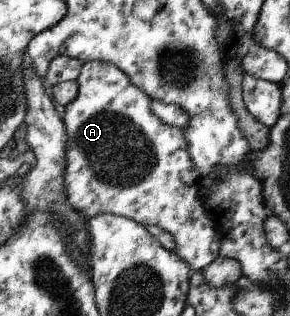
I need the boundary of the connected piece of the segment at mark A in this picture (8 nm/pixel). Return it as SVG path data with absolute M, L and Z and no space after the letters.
M98 60L87 61L83 64L81 76L76 81L79 86L78 94L70 104L65 106L64 114L64 123L69 135L68 153L66 154L68 165L65 169L65 189L66 198L69 199L70 206L73 206L74 210L80 212L81 217L86 220L101 214L113 214L134 219L147 228L150 225L160 226L162 230L166 230L174 238L176 246L173 250L189 263L192 272L198 272L208 266L208 264L216 260L220 255L221 242L212 218L207 214L204 202L200 199L201 172L197 170L197 166L189 154L189 144L185 138L185 132L178 127L173 127L168 123L162 122L153 110L153 99L149 98L146 92L140 87L134 86L125 71L114 66L112 63Z

